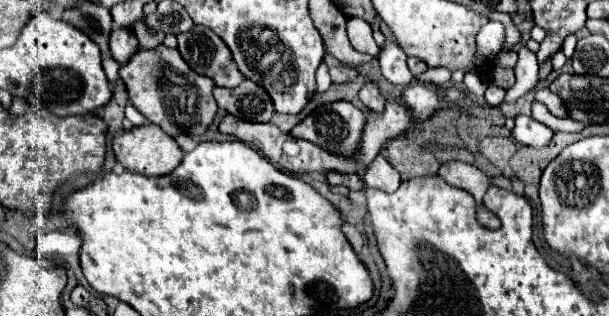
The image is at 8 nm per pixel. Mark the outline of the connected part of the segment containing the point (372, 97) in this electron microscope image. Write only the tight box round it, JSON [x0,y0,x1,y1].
[360,79,384,111]

